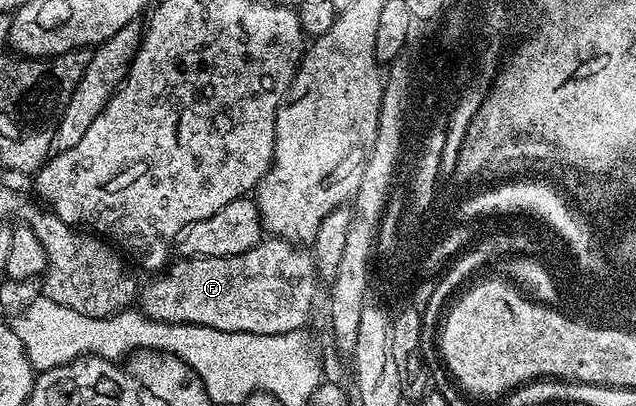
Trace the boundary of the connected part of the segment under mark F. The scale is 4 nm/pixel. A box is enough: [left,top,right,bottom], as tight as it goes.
[139,238,322,336]

